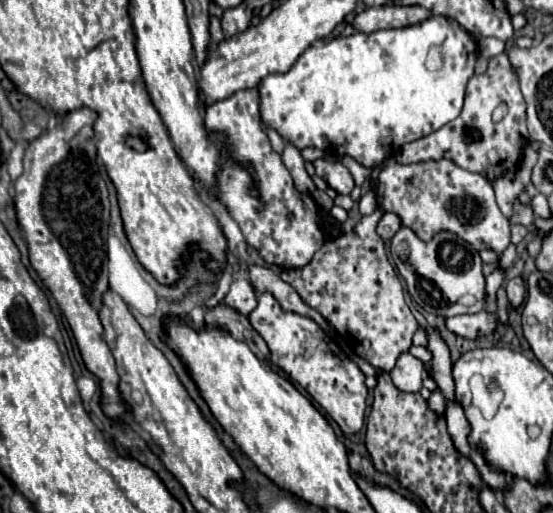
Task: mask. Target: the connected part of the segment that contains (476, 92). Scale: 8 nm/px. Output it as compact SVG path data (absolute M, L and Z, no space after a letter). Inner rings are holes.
M505 53L489 59L489 69L483 75L473 75L467 83L465 105L457 119L433 131L431 135L417 139L415 143L407 143L397 155L399 163L419 163L427 159L451 159L459 167L471 173L479 173L489 181L501 177L507 169L513 169L519 161L521 149L527 141L527 125L525 125L525 101L519 91L519 83L515 75L511 75L509 59ZM501 105L507 105L507 115L501 121L493 121L491 113Z

